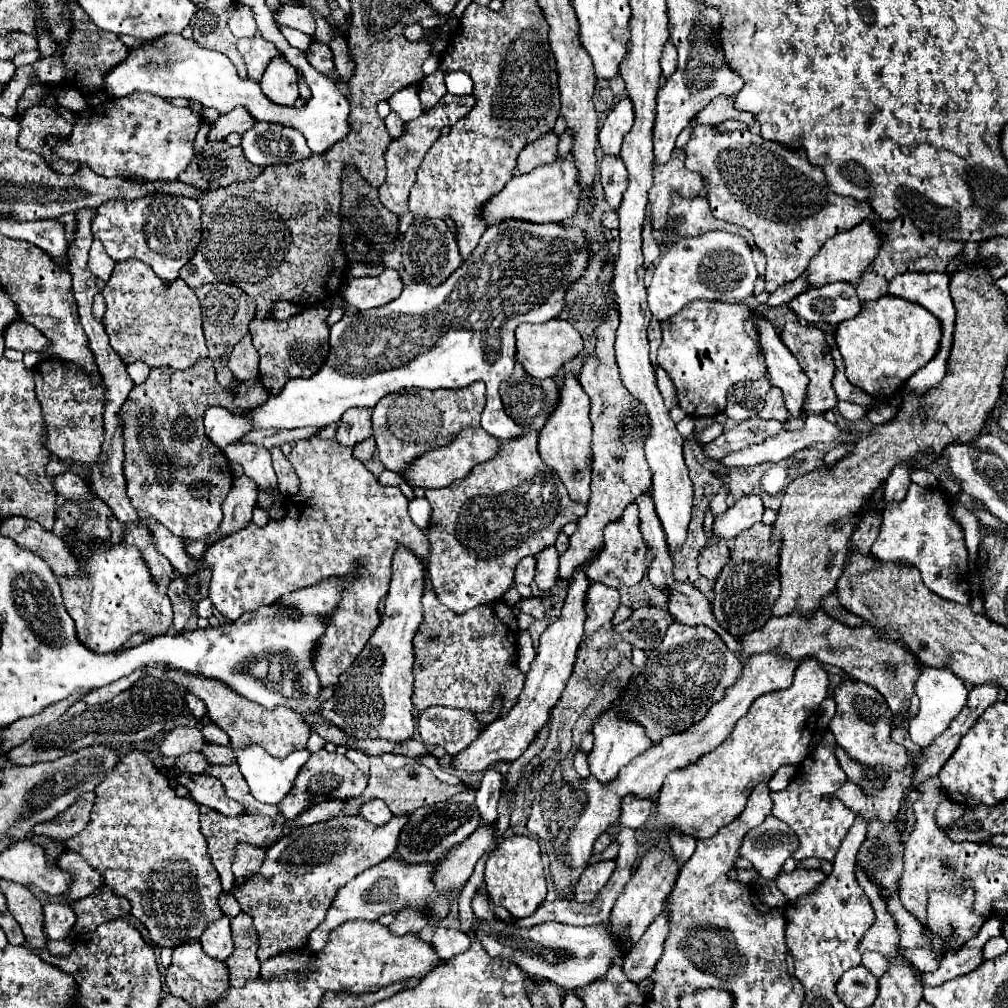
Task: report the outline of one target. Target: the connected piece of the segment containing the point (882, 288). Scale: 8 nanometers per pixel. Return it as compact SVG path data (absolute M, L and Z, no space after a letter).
M868 271L862 275L860 283L856 285L856 291L858 291L860 301L866 303L866 301L872 301L872 299L886 295L888 293L888 281L884 277L876 275L874 271Z

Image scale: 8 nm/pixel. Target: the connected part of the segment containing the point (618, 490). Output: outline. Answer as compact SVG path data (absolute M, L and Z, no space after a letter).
M612 299L608 303L608 319L596 329L596 349L590 357L584 359L582 371L578 381L582 389L588 393L592 401L590 419L592 419L592 497L588 501L588 513L578 521L578 531L570 537L570 547L560 555L560 577L570 579L572 573L588 563L604 545L602 529L618 519L626 506L638 495L650 489L652 483L652 469L644 459L644 439L648 437L648 415L644 415L644 407L628 395L628 389L620 381L616 355L614 355L614 341L616 341L616 327L618 315L616 305Z

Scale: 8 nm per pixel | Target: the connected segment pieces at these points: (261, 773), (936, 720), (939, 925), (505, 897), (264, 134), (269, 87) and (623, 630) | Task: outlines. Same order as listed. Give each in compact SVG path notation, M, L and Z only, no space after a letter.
M250 745L244 751L236 751L240 771L250 787L252 797L260 799L260 803L268 803L268 805L276 805L276 803L284 801L284 795L288 795L288 791L292 791L292 783L294 783L300 767L308 761L308 757L310 757L310 751L294 751L284 759L276 759L258 745Z
M922 665L922 675L916 681L916 695L920 699L920 711L916 717L912 717L908 721L908 731L910 731L912 741L924 749L938 735L942 735L950 727L952 719L964 709L964 703L968 701L968 689L964 687L964 683L958 677L952 675L952 671Z
M966 887L962 897L932 893L928 901L928 927L946 939L946 951L954 951L968 939L976 937L984 919L972 913L972 889Z
M510 835L506 837L496 851L490 853L486 861L486 891L496 905L502 905L510 911L514 919L532 915L546 897L546 879L540 859L540 845L532 837Z
M254 123L244 133L242 149L246 159L258 167L294 163L312 155L300 131L276 123Z
M280 55L268 63L260 87L268 99L278 105L294 105L298 99L298 73L296 69Z
M646 605L632 611L624 623L614 625L612 629L638 649L654 649L662 643L664 633L672 621L674 617L666 609Z

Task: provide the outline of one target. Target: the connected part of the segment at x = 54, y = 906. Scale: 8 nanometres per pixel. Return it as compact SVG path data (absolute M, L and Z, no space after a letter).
M44 903L44 933L48 941L64 939L76 922L73 910L62 903Z

